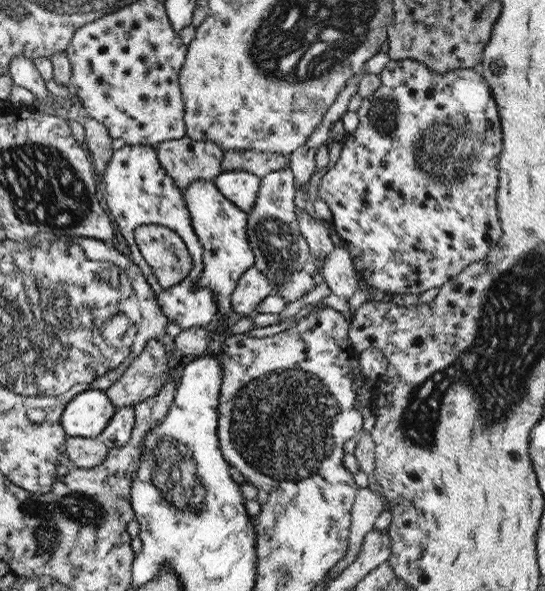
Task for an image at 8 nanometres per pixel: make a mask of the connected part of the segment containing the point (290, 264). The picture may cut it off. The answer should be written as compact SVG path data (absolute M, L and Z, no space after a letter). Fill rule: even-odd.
M289 166L263 175L254 206L247 215L246 239L253 253L253 267L271 281L273 293L279 291L281 281L285 277L296 271L308 269L311 263L309 247L298 229L294 215L293 177Z

